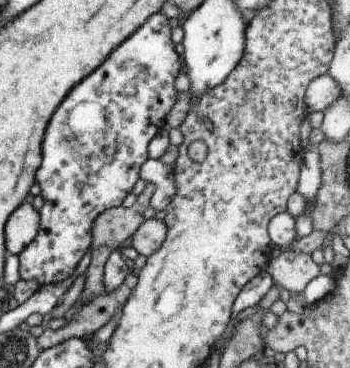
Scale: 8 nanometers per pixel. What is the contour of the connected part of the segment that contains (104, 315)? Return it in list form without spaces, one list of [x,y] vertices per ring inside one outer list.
[[[127,274],[123,284],[111,294],[95,295],[91,300],[70,313],[69,322],[57,330],[45,328],[38,337],[40,350],[47,350],[70,338],[81,338],[97,332],[109,319],[119,314],[135,289],[139,277]]]

